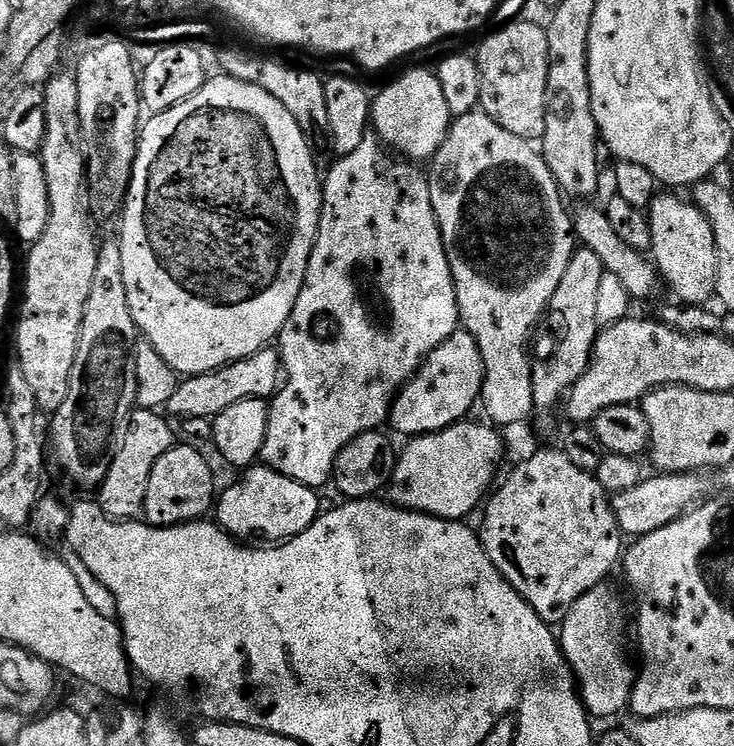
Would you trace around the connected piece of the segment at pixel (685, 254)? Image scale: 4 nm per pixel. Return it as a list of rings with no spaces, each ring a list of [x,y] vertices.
[[[657,195],[650,205],[652,221],[651,259],[654,267],[673,292],[677,301],[685,304],[709,303],[708,299],[716,296],[716,279],[718,278],[718,250],[714,230],[700,205],[691,199],[683,200],[683,195]]]

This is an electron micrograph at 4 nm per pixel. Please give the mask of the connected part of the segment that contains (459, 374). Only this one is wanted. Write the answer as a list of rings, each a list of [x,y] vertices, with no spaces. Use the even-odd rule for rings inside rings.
[[[457,330],[450,338],[446,338],[446,342],[442,342],[442,346],[438,346],[424,359],[423,366],[396,395],[390,417],[390,428],[393,428],[391,431],[401,432],[404,438],[411,438],[441,432],[451,424],[461,423],[467,417],[464,415],[480,404],[483,385],[482,350],[478,348],[478,342],[470,333]]]

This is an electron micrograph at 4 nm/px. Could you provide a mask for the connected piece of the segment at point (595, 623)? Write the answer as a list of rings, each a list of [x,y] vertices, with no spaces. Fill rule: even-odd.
[[[602,583],[582,594],[582,598],[570,606],[570,614],[566,614],[563,624],[558,628],[560,649],[576,674],[584,709],[589,717],[597,721],[629,711],[632,688],[637,678],[634,664],[632,668],[628,652],[624,649],[624,604],[619,594],[608,587],[607,583]]]

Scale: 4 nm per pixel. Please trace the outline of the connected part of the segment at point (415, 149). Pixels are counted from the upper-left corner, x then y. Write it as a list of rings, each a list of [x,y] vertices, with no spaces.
[[[412,68],[380,93],[375,93],[370,124],[375,135],[401,157],[413,162],[428,162],[448,136],[453,119],[450,106],[446,106],[446,97],[442,95],[442,82],[438,82],[435,71]]]

